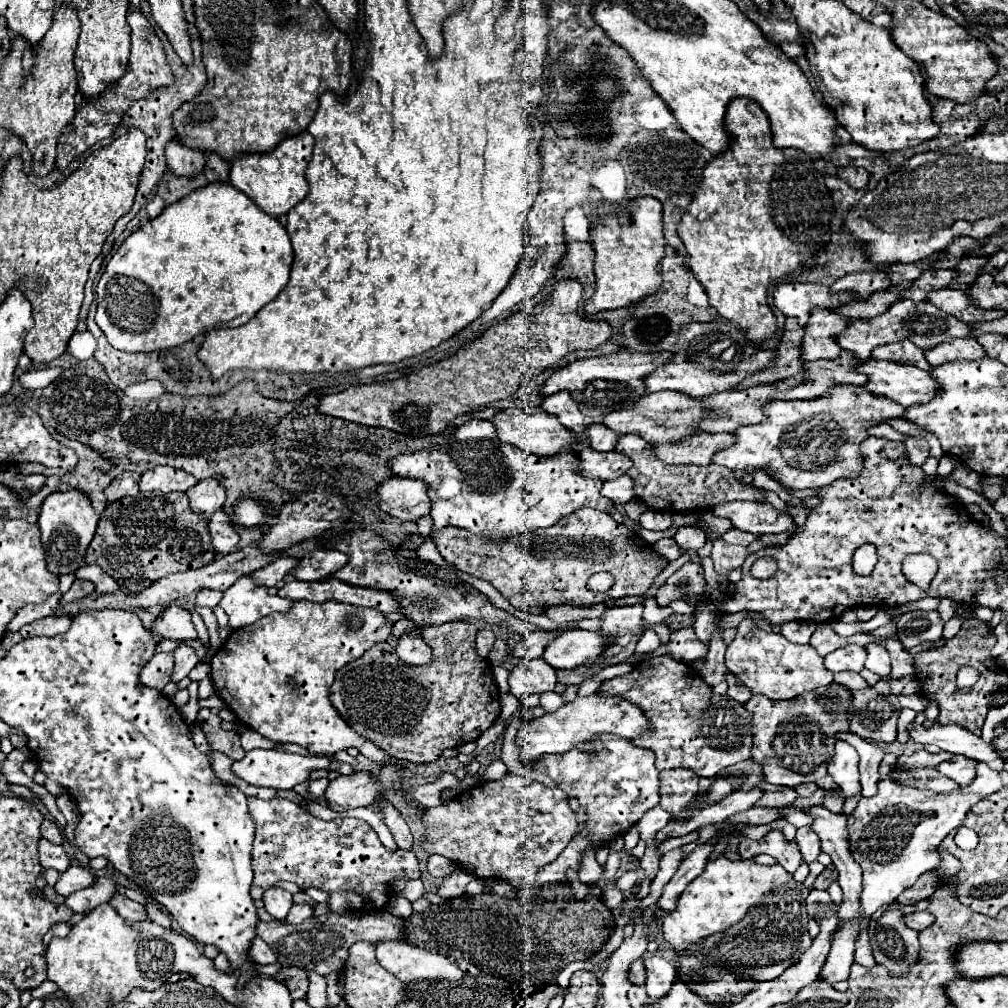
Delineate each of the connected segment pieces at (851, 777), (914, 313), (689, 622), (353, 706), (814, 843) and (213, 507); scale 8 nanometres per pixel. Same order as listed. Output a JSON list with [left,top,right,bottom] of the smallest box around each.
[[827,741,861,799],[835,299,971,359],[661,613,695,631],[331,621,501,763],[797,827,821,863],[185,477,225,517]]

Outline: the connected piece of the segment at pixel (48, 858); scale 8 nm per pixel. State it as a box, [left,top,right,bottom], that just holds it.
[39,839,71,871]

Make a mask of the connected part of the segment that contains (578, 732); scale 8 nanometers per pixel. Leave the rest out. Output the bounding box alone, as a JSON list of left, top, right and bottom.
[515,693,649,767]

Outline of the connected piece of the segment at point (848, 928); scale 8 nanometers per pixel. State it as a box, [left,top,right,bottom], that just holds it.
[819,921,859,985]

